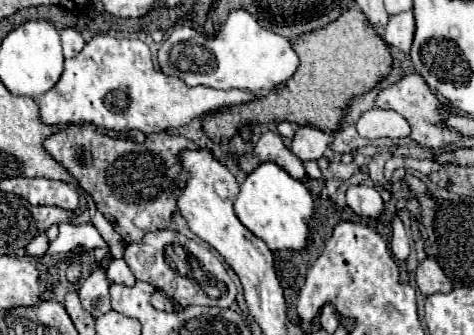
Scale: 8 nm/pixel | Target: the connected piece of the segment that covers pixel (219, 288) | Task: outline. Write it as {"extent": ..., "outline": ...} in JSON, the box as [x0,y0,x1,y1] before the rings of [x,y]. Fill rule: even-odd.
{"extent":[123,229,237,309],"outline":[[[175,229],[147,233],[139,243],[131,243],[125,247],[123,259],[127,261],[137,281],[153,285],[181,307],[215,305],[227,309],[237,297],[237,287],[223,267],[221,259],[209,247],[187,239]]]}

